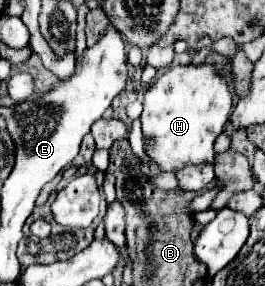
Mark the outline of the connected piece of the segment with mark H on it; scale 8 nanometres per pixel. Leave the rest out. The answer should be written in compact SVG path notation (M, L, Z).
M180 63L170 67L164 75L160 75L144 93L144 111L140 115L144 139L150 141L146 153L152 161L156 161L162 171L176 171L186 163L212 163L214 161L214 139L224 131L232 111L232 83L226 75L222 75L214 63Z

